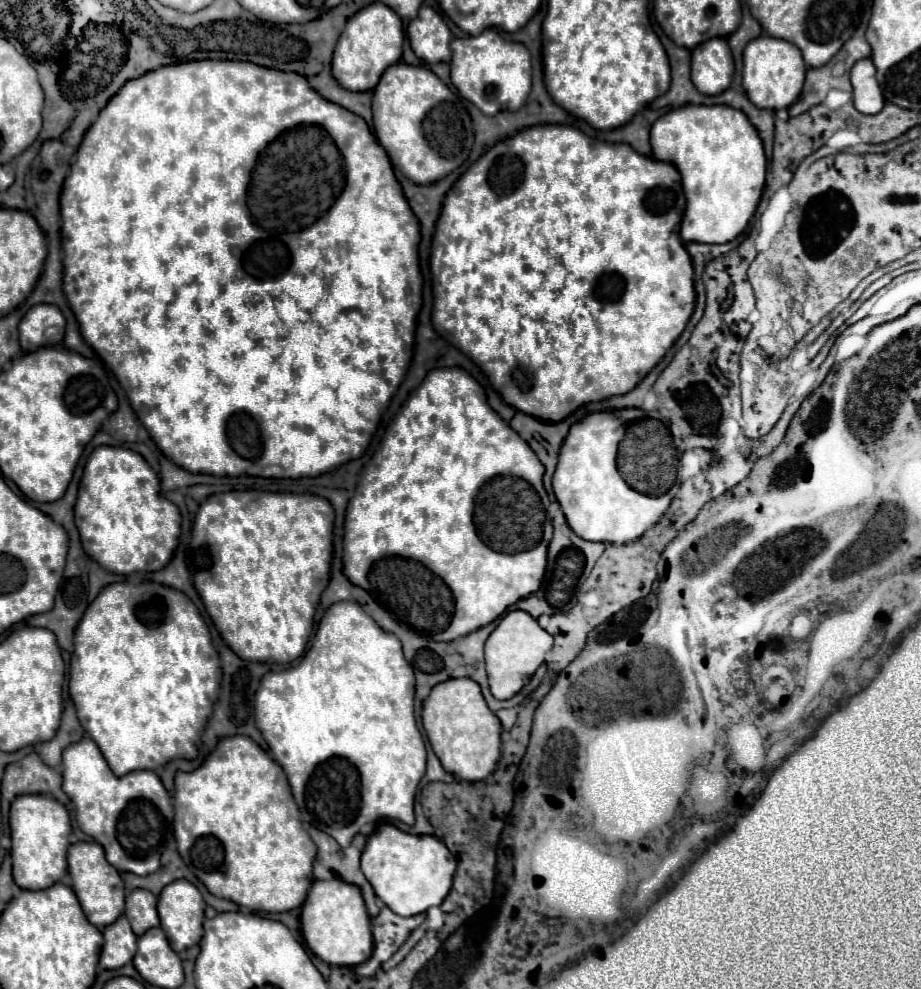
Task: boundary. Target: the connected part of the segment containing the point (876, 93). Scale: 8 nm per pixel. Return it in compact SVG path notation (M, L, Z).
M860 59L852 67L852 87L854 87L854 107L866 115L874 115L884 107L884 95L876 81L876 67L870 59Z

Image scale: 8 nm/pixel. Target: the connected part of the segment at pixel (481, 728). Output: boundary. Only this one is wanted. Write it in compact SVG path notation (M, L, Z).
M448 679L438 683L422 709L422 723L442 767L464 781L486 779L500 759L500 719L488 709L482 691L472 679Z

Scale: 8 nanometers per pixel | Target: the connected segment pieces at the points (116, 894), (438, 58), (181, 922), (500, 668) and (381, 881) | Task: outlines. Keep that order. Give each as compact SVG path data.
M76 843L68 849L68 871L72 875L72 889L88 917L96 927L106 927L114 923L124 911L124 881L118 871L106 861L102 845L98 843Z
M422 5L418 17L410 21L408 39L412 51L428 65L450 61L452 57L452 33L448 25L442 21L442 17L428 5Z
M186 879L166 885L158 899L158 915L162 929L174 951L184 951L200 943L204 931L204 899L200 891Z
M510 611L502 617L498 627L486 641L486 671L490 691L496 699L512 699L532 679L536 669L544 663L546 653L552 649L552 635L548 635L532 615L526 611Z
M380 825L366 843L362 853L362 873L374 887L376 895L396 913L402 917L412 917L424 913L432 905L440 905L452 887L452 877L456 871L456 857L446 849L446 845L434 835L408 835L394 825Z

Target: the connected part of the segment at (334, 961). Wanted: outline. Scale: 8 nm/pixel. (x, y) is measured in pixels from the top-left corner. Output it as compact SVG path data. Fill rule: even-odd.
M334 877L328 881L314 881L306 903L302 905L302 937L308 949L328 965L356 967L372 955L372 931L366 905L358 887Z

